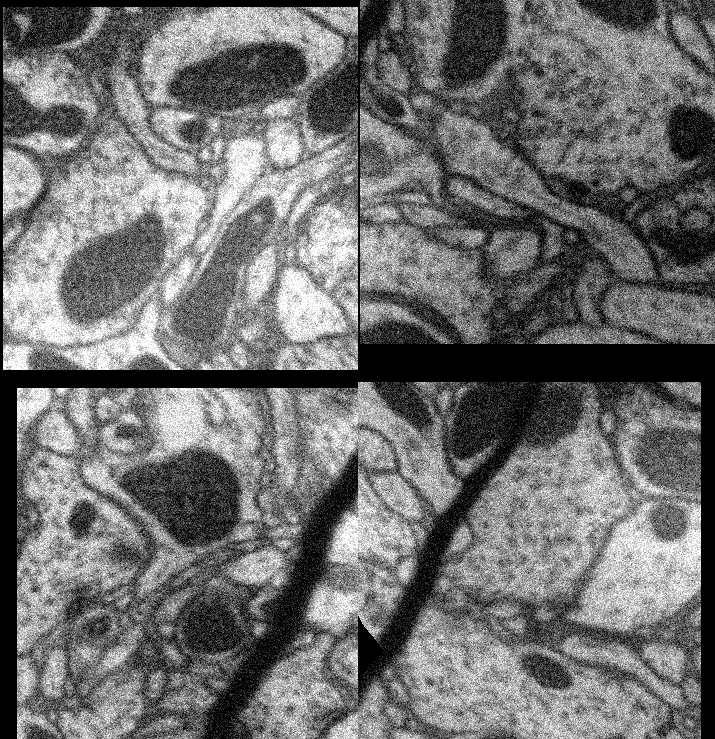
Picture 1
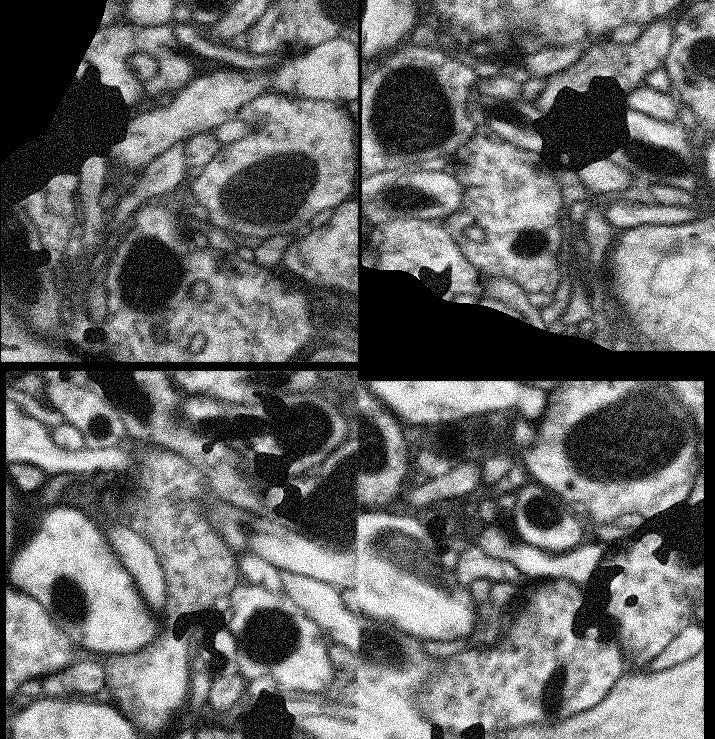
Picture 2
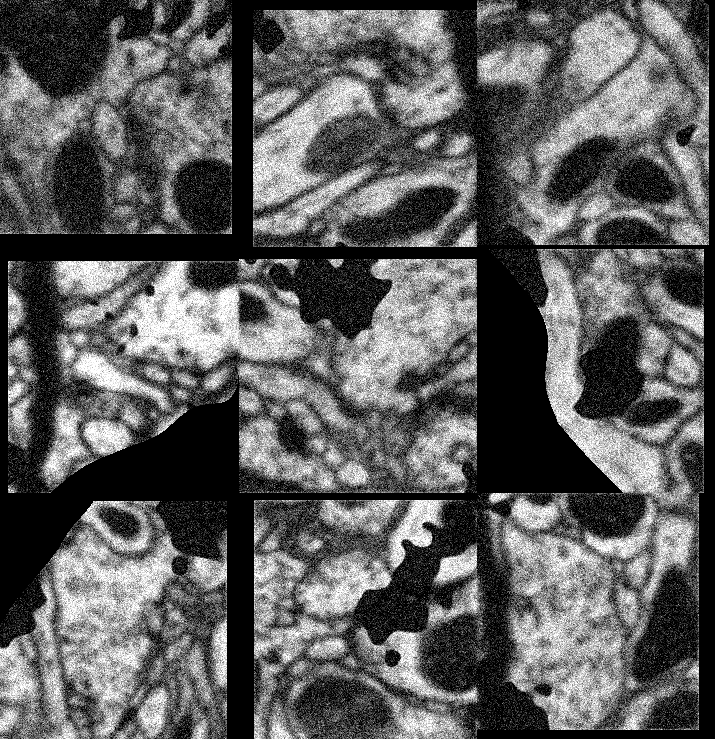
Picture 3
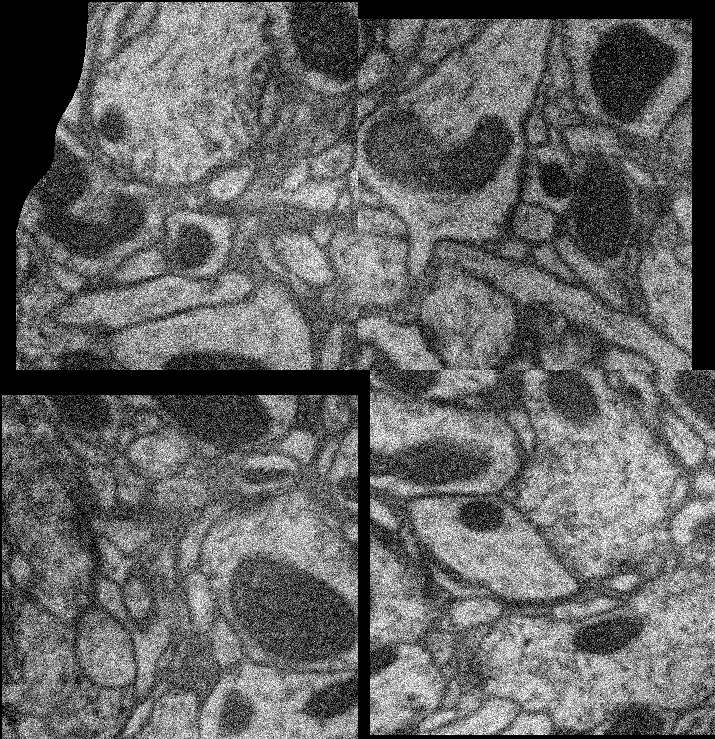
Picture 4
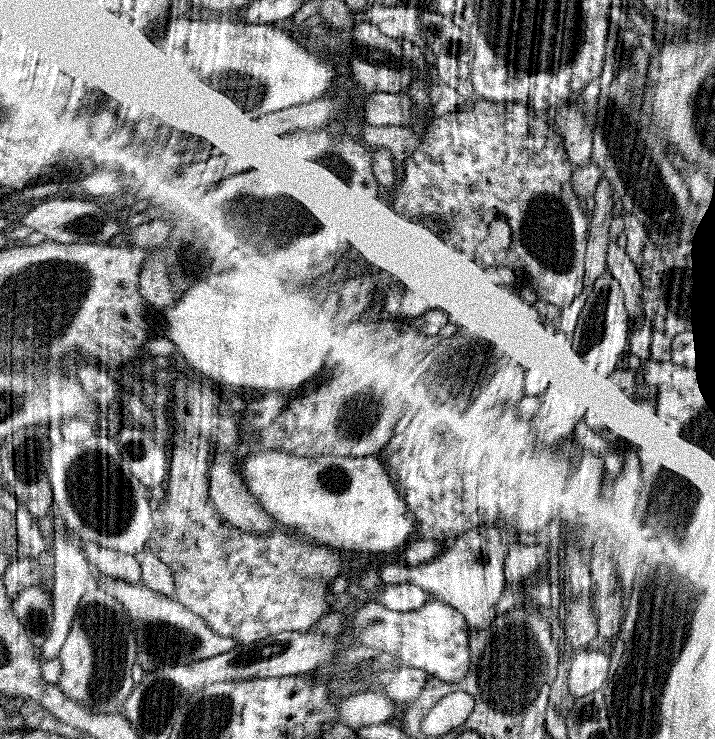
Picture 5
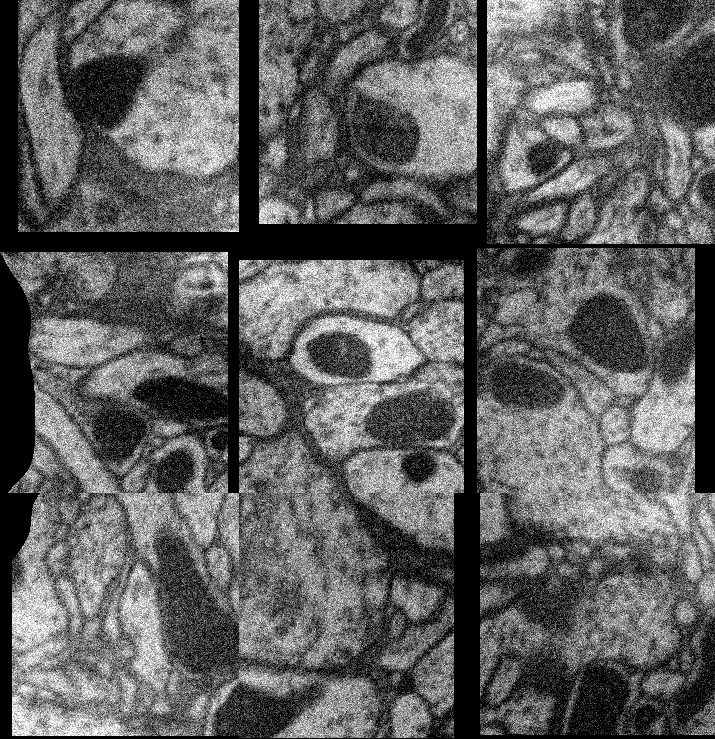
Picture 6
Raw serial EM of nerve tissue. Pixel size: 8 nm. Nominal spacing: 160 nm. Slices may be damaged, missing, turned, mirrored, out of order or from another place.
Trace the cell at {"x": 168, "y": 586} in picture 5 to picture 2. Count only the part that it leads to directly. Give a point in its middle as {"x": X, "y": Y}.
{"x": 258, "y": 570}

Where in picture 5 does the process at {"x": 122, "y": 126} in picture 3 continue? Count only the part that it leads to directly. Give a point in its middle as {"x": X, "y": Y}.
{"x": 577, "y": 135}

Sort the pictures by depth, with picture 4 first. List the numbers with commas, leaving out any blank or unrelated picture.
4, 1, 6, 3, 5, 2

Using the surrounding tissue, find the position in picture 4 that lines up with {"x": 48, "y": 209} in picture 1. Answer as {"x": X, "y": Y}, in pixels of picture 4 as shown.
{"x": 383, "y": 536}

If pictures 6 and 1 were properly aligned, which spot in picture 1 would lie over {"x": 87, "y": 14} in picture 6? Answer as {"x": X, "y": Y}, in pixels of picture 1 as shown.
{"x": 701, "y": 58}

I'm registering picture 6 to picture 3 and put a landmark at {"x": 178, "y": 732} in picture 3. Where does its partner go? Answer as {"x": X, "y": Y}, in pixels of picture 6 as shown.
{"x": 528, "y": 146}

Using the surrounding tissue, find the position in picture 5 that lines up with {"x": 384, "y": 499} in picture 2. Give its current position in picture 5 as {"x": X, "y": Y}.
{"x": 215, "y": 170}

